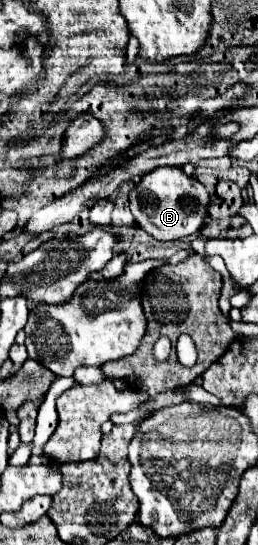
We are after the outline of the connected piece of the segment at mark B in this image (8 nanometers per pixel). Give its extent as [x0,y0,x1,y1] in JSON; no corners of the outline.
[130,167,210,241]

